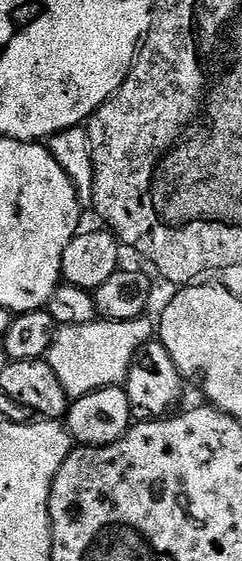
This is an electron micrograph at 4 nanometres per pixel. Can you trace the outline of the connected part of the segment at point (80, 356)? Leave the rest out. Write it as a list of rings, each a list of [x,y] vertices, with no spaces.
[[[146,316],[135,321],[96,319],[88,325],[61,325],[55,330],[55,338],[45,360],[49,367],[53,367],[53,375],[61,379],[61,387],[65,387],[68,398],[84,397],[99,389],[122,386],[137,351],[146,341],[152,340],[156,333],[156,322]]]

